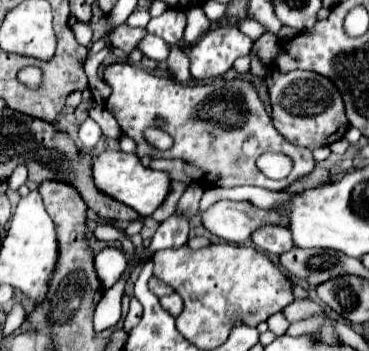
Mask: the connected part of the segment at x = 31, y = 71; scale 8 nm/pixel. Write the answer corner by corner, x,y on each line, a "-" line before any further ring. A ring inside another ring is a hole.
27,66
27,68
23,68
23,70
19,72
19,74
21,74
19,78
25,82
25,86
33,86
33,88
35,88
35,86
41,82
41,80
39,80
39,78
41,78
39,72
41,72
41,70
35,68
35,66

